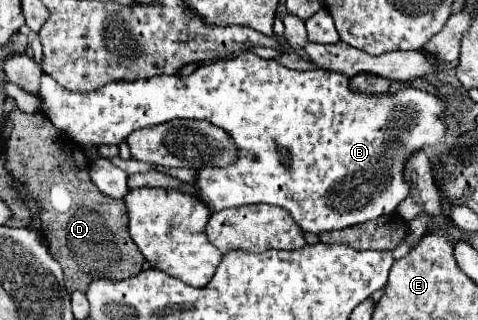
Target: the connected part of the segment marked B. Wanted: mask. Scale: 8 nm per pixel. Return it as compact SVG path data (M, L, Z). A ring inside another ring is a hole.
M241 52L229 60L201 64L189 76L159 74L135 82L117 80L85 94L65 92L53 78L42 74L41 108L73 142L91 146L119 144L133 130L175 118L207 120L233 138L237 158L225 168L205 166L197 172L193 186L199 200L213 212L245 204L275 204L289 210L293 220L305 232L313 234L341 230L395 212L395 206L407 196L407 182L403 182L403 162L407 160L407 154L445 140L445 124L441 120L445 102L427 90L411 86L393 96L365 96L351 92L349 78L343 78L341 74L327 70L289 70L275 60L263 60L251 52ZM277 148L287 148L291 152L289 166L279 162Z

